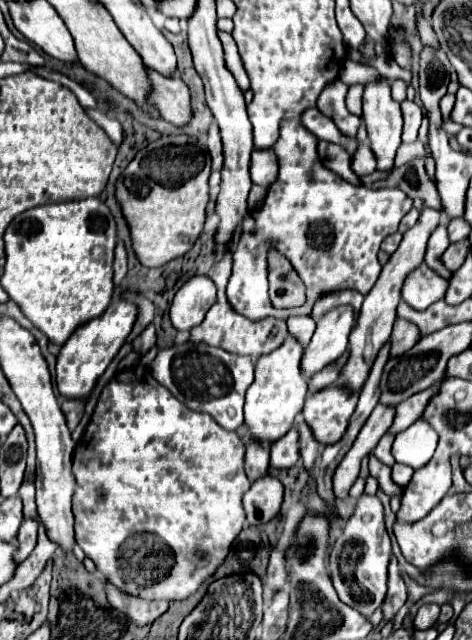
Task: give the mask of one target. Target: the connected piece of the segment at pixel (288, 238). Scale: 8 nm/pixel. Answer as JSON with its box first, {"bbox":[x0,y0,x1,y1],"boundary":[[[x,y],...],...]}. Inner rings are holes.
{"bbox":[228,119,412,321],"boundary":[[[288,119],[282,121],[280,125],[280,137],[274,145],[274,151],[278,155],[278,177],[276,181],[268,187],[268,197],[264,197],[264,205],[256,211],[252,211],[244,223],[242,223],[242,234],[238,239],[238,245],[242,245],[242,251],[250,255],[232,255],[232,277],[228,283],[228,301],[232,307],[252,319],[252,321],[262,321],[264,317],[276,317],[286,321],[288,317],[311,315],[312,305],[328,293],[342,291],[342,289],[356,289],[362,295],[368,295],[370,289],[374,287],[382,265],[378,263],[378,251],[380,243],[398,231],[398,225],[402,217],[412,209],[412,199],[400,191],[400,189],[368,189],[368,187],[356,187],[348,181],[344,181],[340,175],[332,173],[326,169],[320,161],[318,155],[318,137],[312,135],[300,119]],[[270,249],[276,249],[282,253],[300,279],[306,285],[306,305],[287,309],[275,308],[268,295],[268,253]]]}

